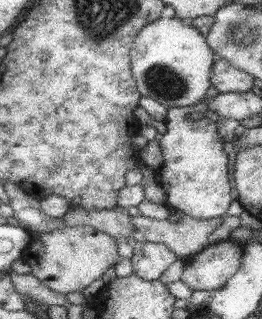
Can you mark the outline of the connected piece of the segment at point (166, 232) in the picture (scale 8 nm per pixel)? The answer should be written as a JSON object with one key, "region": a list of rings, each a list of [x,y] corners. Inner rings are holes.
{"region":[[[167,206],[170,215],[178,217],[177,222],[155,220],[140,214],[132,217],[140,238],[147,242],[168,246],[179,258],[193,258],[209,246],[209,237],[224,224],[222,217],[212,220],[198,220],[188,214]]]}

